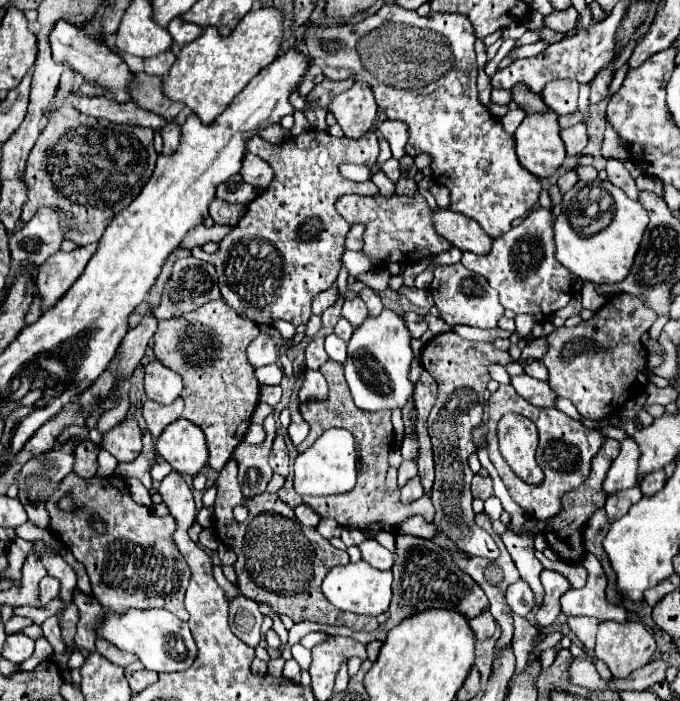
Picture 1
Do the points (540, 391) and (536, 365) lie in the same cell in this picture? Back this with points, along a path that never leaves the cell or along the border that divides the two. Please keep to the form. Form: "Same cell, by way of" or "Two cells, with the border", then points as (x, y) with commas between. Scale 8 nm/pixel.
Two cells, with the border (524, 373), (528, 374), (529, 376), (532, 376), (533, 378), (548, 381)

